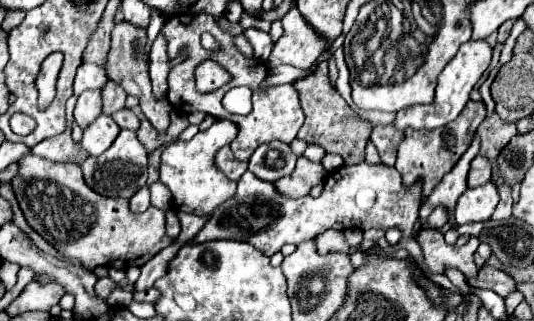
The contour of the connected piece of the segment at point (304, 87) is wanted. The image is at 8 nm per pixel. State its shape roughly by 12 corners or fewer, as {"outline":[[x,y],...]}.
{"outline":[[327,61],[295,83],[299,139],[365,161],[371,135],[327,81]]}

